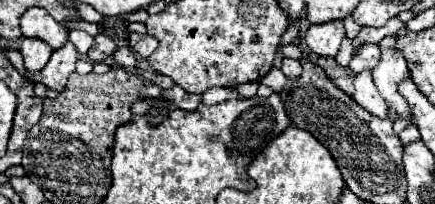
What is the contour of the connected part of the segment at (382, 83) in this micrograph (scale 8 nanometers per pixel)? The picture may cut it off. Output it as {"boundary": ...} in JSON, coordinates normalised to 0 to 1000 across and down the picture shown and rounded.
{"boundary":[[[894,172],[871,211],[876,240],[876,289],[862,319],[862,358],[857,358],[857,397],[862,426],[871,436],[871,456],[880,466],[880,485],[890,495],[894,534],[917,564],[917,574],[945,574],[940,515],[931,505],[931,485],[922,485],[922,466],[913,466],[913,407],[922,387],[931,387],[931,368],[940,368],[936,338],[936,299],[922,270],[922,250],[913,240],[913,172]]]}

